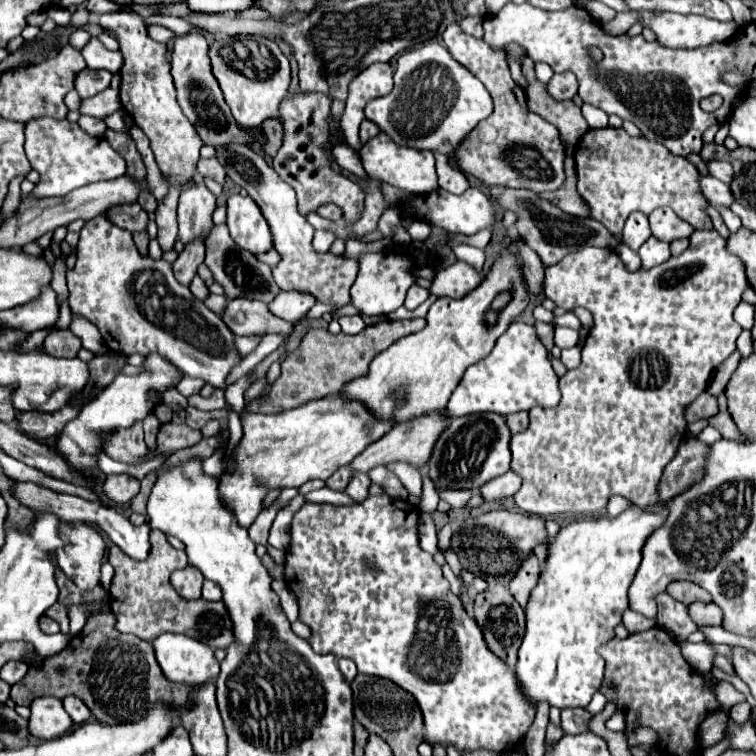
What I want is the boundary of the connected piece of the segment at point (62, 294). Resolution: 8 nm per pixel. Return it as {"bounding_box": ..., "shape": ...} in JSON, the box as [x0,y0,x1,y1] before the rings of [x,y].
{"bounding_box":[52,253,68,303],"shape":[[[62,253],[62,259],[56,260],[56,265],[52,267],[52,289],[58,293],[58,303],[62,303],[68,295],[68,289],[66,289],[66,259],[67,256]]]}

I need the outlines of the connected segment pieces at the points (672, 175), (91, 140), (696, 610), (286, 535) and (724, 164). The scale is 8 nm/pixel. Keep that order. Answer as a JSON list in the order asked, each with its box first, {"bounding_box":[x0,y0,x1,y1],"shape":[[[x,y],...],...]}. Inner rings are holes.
[{"bounding_box":[574,127,714,239],"shape":[[[622,127],[588,129],[574,147],[578,195],[590,207],[590,217],[600,221],[620,239],[626,217],[634,211],[650,215],[658,207],[672,207],[674,213],[694,229],[714,229],[706,213],[708,199],[696,181],[696,167],[684,157],[672,155],[664,145],[646,137],[630,137]]]},{"bounding_box":[26,117,126,197],"shape":[[[40,117],[38,121],[26,123],[26,155],[32,169],[40,173],[40,181],[30,193],[32,197],[64,197],[70,191],[96,183],[110,181],[126,175],[126,161],[118,155],[104,137],[92,137],[82,131],[78,123],[56,121],[52,117]]]},{"bounding_box":[688,603,722,625],"shape":[[[690,603],[688,613],[696,625],[720,625],[722,623],[722,611],[714,603]]]},{"bounding_box":[270,495,304,551],"shape":[[[298,495],[294,497],[282,511],[278,511],[274,523],[272,523],[272,529],[270,529],[270,545],[280,549],[280,551],[286,551],[288,545],[290,545],[290,523],[292,523],[292,515],[304,505],[304,497]]]},{"bounding_box":[706,161,732,183],"shape":[[[706,161],[706,167],[710,171],[710,175],[714,175],[716,179],[730,183],[732,181],[732,165],[728,165],[728,161]]]}]

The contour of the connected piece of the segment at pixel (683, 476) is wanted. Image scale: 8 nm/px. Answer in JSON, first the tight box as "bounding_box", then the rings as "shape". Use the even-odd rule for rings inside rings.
{"bounding_box":[658,437,708,497],"shape":[[[686,437],[686,441],[682,441],[678,447],[676,457],[664,467],[658,481],[658,497],[674,497],[676,493],[682,493],[686,485],[692,485],[702,473],[706,453],[708,445],[700,443],[696,437]]]}

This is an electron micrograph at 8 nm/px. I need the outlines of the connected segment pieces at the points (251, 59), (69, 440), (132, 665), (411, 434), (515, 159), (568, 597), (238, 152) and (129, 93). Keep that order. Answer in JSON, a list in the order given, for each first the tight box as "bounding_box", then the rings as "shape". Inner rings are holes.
[{"bounding_box":[210,35,292,129],"shape":[[[220,35],[210,45],[210,59],[214,77],[218,79],[224,99],[240,127],[258,129],[264,119],[278,117],[278,103],[290,87],[292,67],[288,57],[276,45],[276,41],[262,35]]]},{"bounding_box":[56,355,180,471],"shape":[[[148,355],[144,361],[146,373],[138,375],[138,377],[126,377],[126,375],[118,375],[108,387],[104,387],[96,399],[92,399],[90,403],[86,403],[80,411],[80,415],[70,421],[64,427],[64,433],[60,435],[56,449],[68,459],[70,465],[82,469],[82,471],[90,471],[96,467],[96,451],[102,447],[100,439],[98,439],[98,431],[112,431],[118,427],[130,427],[132,423],[144,419],[148,413],[152,413],[154,409],[154,401],[150,399],[150,391],[158,391],[164,393],[166,389],[174,387],[180,381],[180,371],[176,371],[168,361],[164,361],[160,355]],[[164,379],[172,379],[172,383],[166,389],[160,389],[160,385],[164,383]]]},{"bounding_box":[10,567,192,725],"shape":[[[56,567],[56,583],[60,589],[58,601],[62,605],[98,603],[102,609],[88,617],[84,629],[68,641],[64,651],[56,653],[54,657],[44,659],[40,667],[32,665],[26,677],[18,681],[16,685],[12,685],[10,697],[16,705],[28,707],[36,697],[42,697],[42,695],[54,695],[60,699],[66,695],[76,695],[86,703],[92,715],[100,723],[106,723],[106,725],[140,721],[142,717],[150,713],[150,709],[158,701],[166,705],[176,705],[176,707],[186,705],[192,685],[168,681],[156,661],[154,647],[148,641],[116,631],[116,617],[110,611],[108,591],[102,585],[82,591],[58,567]]]},{"bounding_box":[326,411,446,491],"shape":[[[436,411],[436,413],[428,413],[428,415],[422,415],[422,417],[416,417],[408,423],[392,427],[382,439],[368,445],[368,449],[364,449],[364,453],[354,457],[348,465],[340,467],[326,481],[326,487],[332,489],[332,491],[344,491],[354,473],[368,473],[370,469],[374,469],[378,465],[388,465],[388,463],[396,463],[396,461],[404,461],[412,467],[424,467],[424,461],[428,461],[428,457],[432,453],[432,445],[436,443],[436,437],[440,435],[440,429],[444,429],[444,425],[446,425],[446,419],[440,417],[440,411]]]},{"bounding_box":[442,25,566,193],"shape":[[[448,25],[442,39],[450,55],[476,75],[494,99],[492,115],[480,121],[460,143],[456,153],[460,157],[460,169],[486,185],[526,187],[536,193],[558,189],[564,183],[562,165],[566,157],[564,149],[560,149],[560,137],[556,137],[552,123],[528,111],[524,89],[512,79],[504,51],[494,51],[490,45],[484,45],[482,39],[466,35],[458,25]]]},{"bounding_box":[516,507,664,709],"shape":[[[632,507],[626,509],[624,513],[620,513],[618,517],[582,517],[582,519],[574,519],[568,525],[564,525],[558,535],[550,541],[548,545],[548,557],[546,563],[542,567],[538,585],[532,589],[528,603],[526,603],[526,635],[524,641],[518,649],[518,665],[516,665],[516,673],[520,677],[520,685],[524,687],[524,695],[532,701],[532,703],[540,703],[540,701],[548,701],[550,705],[558,707],[558,709],[566,709],[566,707],[586,707],[592,699],[592,695],[600,689],[602,681],[604,681],[604,669],[606,669],[606,661],[598,655],[598,649],[602,645],[606,645],[610,639],[614,639],[614,627],[618,627],[622,623],[622,613],[624,609],[628,609],[628,585],[632,583],[632,577],[640,565],[640,549],[644,545],[644,541],[648,539],[648,533],[652,533],[652,529],[658,529],[658,525],[664,521],[664,513],[646,513],[640,507]]]},{"bounding_box":[216,145,358,309],"shape":[[[220,145],[216,147],[216,159],[226,169],[226,175],[242,189],[246,189],[248,195],[258,203],[272,229],[274,249],[282,255],[282,261],[274,267],[276,283],[282,289],[300,289],[312,293],[318,303],[332,303],[336,309],[350,303],[350,288],[358,275],[358,261],[330,253],[316,253],[312,249],[314,227],[306,221],[306,217],[300,217],[300,213],[296,213],[294,189],[286,181],[280,181],[278,173],[250,145]]]},{"bounding_box":[98,11,204,251],"shape":[[[114,11],[114,13],[100,15],[98,23],[102,27],[110,27],[118,35],[120,51],[124,55],[124,65],[120,69],[122,107],[128,111],[128,115],[132,115],[134,123],[146,133],[160,171],[170,177],[170,193],[168,197],[158,201],[156,225],[158,225],[158,243],[162,251],[172,251],[178,237],[178,225],[176,225],[176,201],[180,195],[178,185],[194,177],[196,173],[194,165],[200,159],[200,147],[204,143],[200,141],[196,129],[186,119],[186,115],[182,113],[176,101],[176,89],[170,75],[170,51],[166,45],[148,37],[142,17],[138,13]],[[126,97],[130,101],[130,107],[126,107]]]}]

